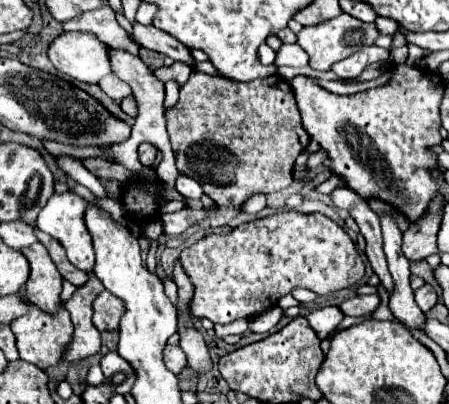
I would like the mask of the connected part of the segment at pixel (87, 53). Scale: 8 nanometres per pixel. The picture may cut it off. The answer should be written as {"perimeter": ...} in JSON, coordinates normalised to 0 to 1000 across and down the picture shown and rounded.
{"perimeter":[[[147,77],[107,121],[111,151],[129,176],[192,205],[218,205],[249,181],[245,131],[249,116],[192,77]]]}

